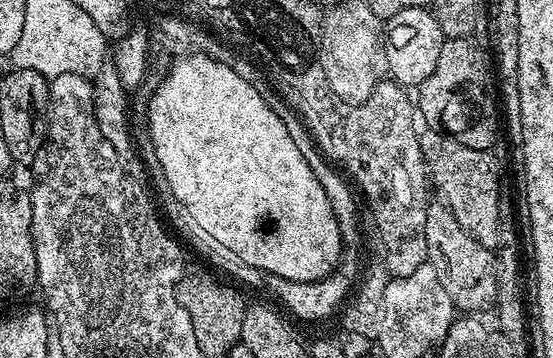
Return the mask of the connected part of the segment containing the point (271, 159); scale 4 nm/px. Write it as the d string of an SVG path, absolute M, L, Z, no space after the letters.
M185 54L182 55L182 60L177 60L169 68L169 73L161 80L161 85L157 88L157 93L149 100L149 132L147 132L148 139L153 141L153 149L155 154L159 154L159 166L163 166L163 174L167 178L167 186L171 186L171 194L175 194L175 198L179 198L179 202L183 202L183 206L187 210L187 214L191 214L191 218L195 218L195 226L207 230L207 234L213 239L214 244L221 244L227 250L231 250L231 254L235 254L237 259L245 263L246 269L253 270L258 268L261 274L270 272L279 278L287 278L295 282L315 282L322 280L327 274L331 274L334 268L341 260L341 235L339 234L339 222L335 218L335 210L331 210L331 202L327 202L327 194L323 190L323 186L319 186L319 178L315 178L315 170L311 170L311 166L307 166L307 158L303 158L303 154L299 154L299 146L295 146L295 142L291 142L291 134L287 134L287 126L283 126L283 118L279 118L279 114L275 114L275 110L271 110L260 96L258 90L251 86L250 82L245 82L243 78L239 78L239 74L225 65L223 62L217 61L213 57L200 54Z

